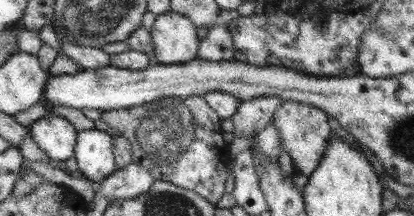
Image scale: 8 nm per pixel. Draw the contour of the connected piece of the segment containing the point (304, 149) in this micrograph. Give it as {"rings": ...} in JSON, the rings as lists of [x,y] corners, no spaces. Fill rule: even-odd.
{"rings":[[[285,101],[276,110],[270,123],[278,128],[281,137],[281,149],[293,159],[296,173],[308,177],[312,175],[325,155],[330,138],[330,127],[326,113],[314,105]]]}

